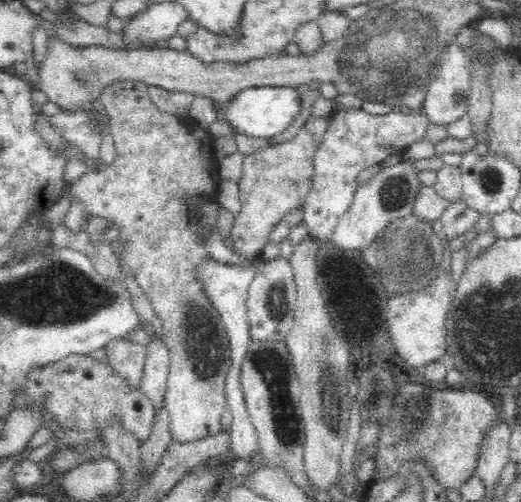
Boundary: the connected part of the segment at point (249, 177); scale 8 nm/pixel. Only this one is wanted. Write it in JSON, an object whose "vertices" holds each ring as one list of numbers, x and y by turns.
{"vertices":[[309,116,305,125,292,139,284,143,271,144,244,156,242,176,238,181,241,209,234,217,230,241,232,250,241,259,260,256,264,246,270,241,276,225,285,219,287,213,303,208,304,201,312,191,312,181,316,176,315,157,332,119,329,116]]}

